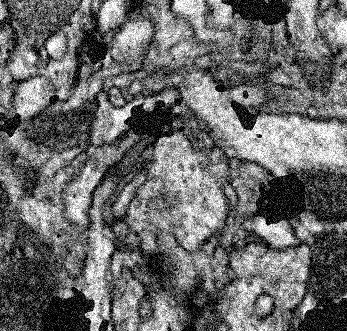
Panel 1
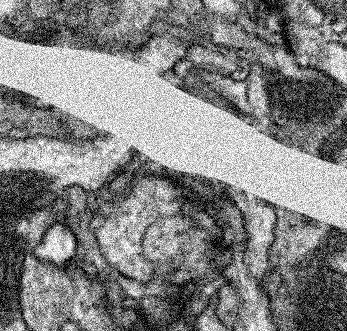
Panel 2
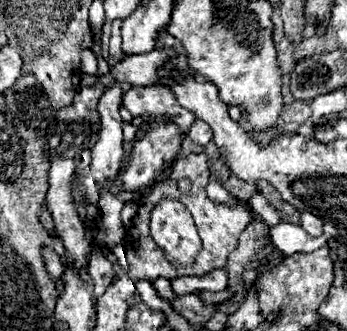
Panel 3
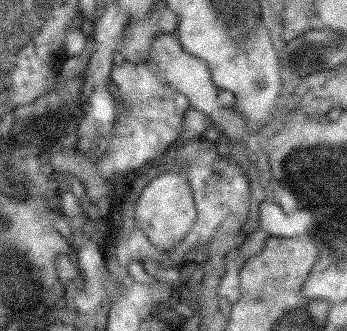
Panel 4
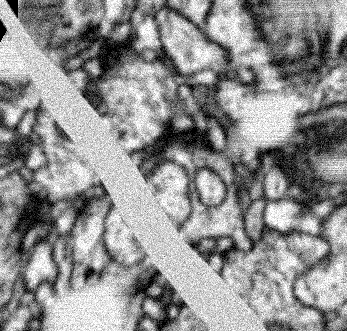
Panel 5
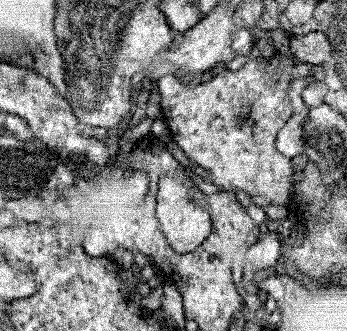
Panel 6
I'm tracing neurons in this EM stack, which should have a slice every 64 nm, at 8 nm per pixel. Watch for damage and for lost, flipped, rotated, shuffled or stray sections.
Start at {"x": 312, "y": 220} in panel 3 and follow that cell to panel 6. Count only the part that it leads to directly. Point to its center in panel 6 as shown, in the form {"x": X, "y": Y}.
{"x": 62, "y": 178}

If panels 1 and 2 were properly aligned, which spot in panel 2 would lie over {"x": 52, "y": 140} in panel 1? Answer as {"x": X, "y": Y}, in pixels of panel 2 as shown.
{"x": 308, "y": 109}

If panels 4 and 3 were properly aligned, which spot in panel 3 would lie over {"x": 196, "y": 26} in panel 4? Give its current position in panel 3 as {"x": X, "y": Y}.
{"x": 203, "y": 49}

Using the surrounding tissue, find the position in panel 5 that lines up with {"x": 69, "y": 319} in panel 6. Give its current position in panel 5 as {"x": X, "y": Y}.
{"x": 267, "y": 313}

